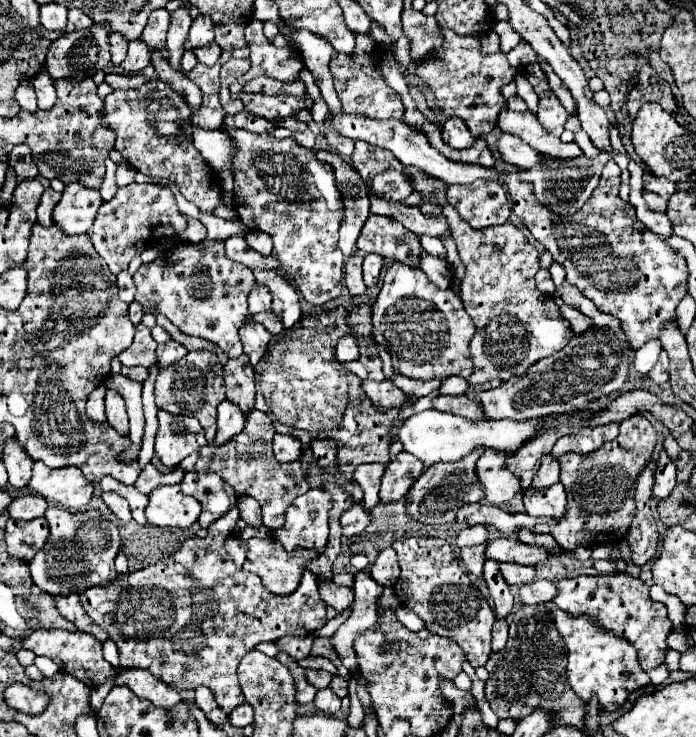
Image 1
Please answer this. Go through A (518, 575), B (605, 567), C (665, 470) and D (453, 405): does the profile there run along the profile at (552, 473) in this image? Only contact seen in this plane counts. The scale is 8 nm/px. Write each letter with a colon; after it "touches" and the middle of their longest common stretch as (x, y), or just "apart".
A: apart
B: apart
C: apart
D: apart

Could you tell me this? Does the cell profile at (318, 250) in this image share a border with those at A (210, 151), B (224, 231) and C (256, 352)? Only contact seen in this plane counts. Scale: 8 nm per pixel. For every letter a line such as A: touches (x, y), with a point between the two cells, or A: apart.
A: touches (232, 145)
B: touches (242, 223)
C: apart

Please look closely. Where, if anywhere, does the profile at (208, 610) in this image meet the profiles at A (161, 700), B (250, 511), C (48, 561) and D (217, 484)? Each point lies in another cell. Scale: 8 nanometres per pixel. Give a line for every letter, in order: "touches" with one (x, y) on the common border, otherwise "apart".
A: touches (153, 675)
B: touches (237, 511)
C: touches (99, 585)
D: touches (222, 516)

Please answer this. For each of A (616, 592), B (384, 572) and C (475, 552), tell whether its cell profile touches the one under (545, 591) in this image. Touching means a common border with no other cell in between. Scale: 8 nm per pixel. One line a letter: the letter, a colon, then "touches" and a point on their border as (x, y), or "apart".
A: touches (556, 592)
B: apart
C: apart

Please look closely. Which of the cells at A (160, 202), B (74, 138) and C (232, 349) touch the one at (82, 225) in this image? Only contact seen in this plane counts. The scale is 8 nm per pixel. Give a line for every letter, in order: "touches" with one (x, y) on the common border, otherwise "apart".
A: touches (94, 216)
B: touches (83, 185)
C: apart

